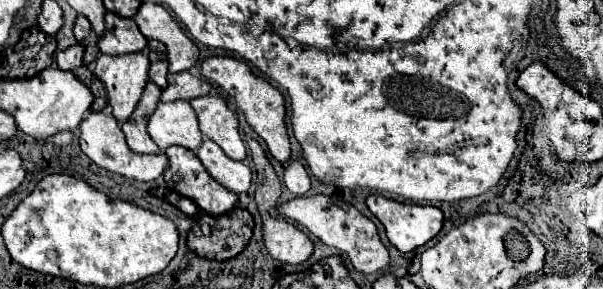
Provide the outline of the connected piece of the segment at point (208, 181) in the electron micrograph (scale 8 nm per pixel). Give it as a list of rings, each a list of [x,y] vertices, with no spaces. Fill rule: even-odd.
[[[170,146],[170,148],[166,150],[166,156],[168,156],[168,160],[170,160],[168,170],[164,172],[164,180],[166,180],[168,188],[172,188],[172,190],[176,190],[178,194],[182,194],[182,196],[194,200],[194,202],[196,202],[206,214],[210,214],[210,216],[222,216],[222,214],[228,212],[232,206],[236,206],[238,196],[236,196],[232,190],[228,190],[228,188],[224,188],[222,184],[218,184],[212,176],[208,176],[206,168],[200,164],[200,160],[194,156],[192,150],[184,150],[182,146]]]

